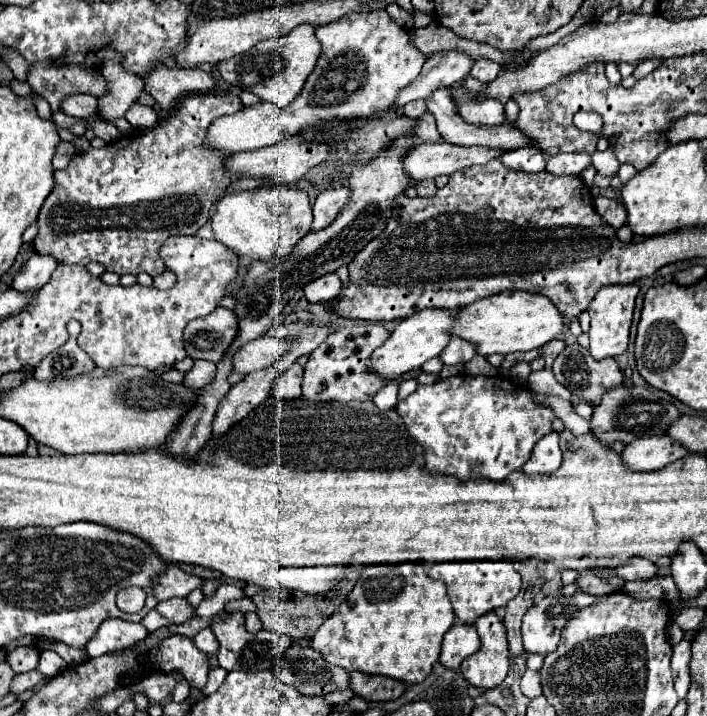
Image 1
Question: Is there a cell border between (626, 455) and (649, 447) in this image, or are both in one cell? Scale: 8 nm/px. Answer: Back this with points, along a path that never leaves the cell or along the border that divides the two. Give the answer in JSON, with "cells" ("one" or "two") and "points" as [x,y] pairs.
{"cells":"one","points":[[637,451]]}

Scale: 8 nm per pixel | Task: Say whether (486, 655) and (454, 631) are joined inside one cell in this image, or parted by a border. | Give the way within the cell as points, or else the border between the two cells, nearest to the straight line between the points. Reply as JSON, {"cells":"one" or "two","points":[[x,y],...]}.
{"cells":"two","points":[[459,669],[465,658],[477,652],[480,648],[480,638],[474,625]]}

